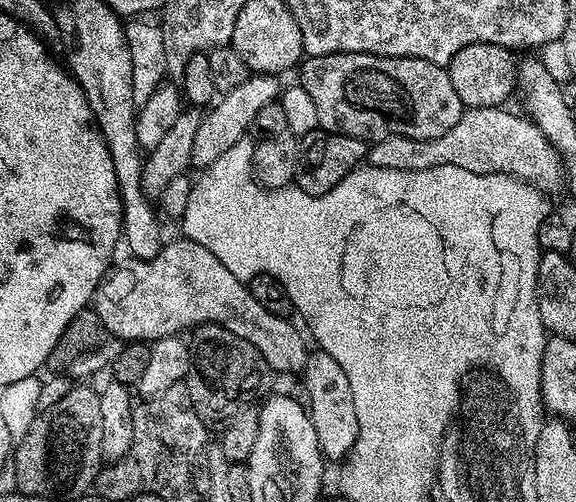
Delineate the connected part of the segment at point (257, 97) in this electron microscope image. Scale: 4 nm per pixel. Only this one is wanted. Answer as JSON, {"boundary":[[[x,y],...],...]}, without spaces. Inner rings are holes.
{"boundary":[[[253,73],[247,81],[243,81],[243,85],[224,92],[201,116],[201,124],[192,143],[190,164],[197,169],[209,167],[222,153],[227,153],[227,149],[231,149],[235,141],[246,138],[250,134],[249,127],[251,131],[256,124],[259,109],[263,109],[263,105],[274,102],[280,96],[283,90],[281,81],[275,75]]]}

